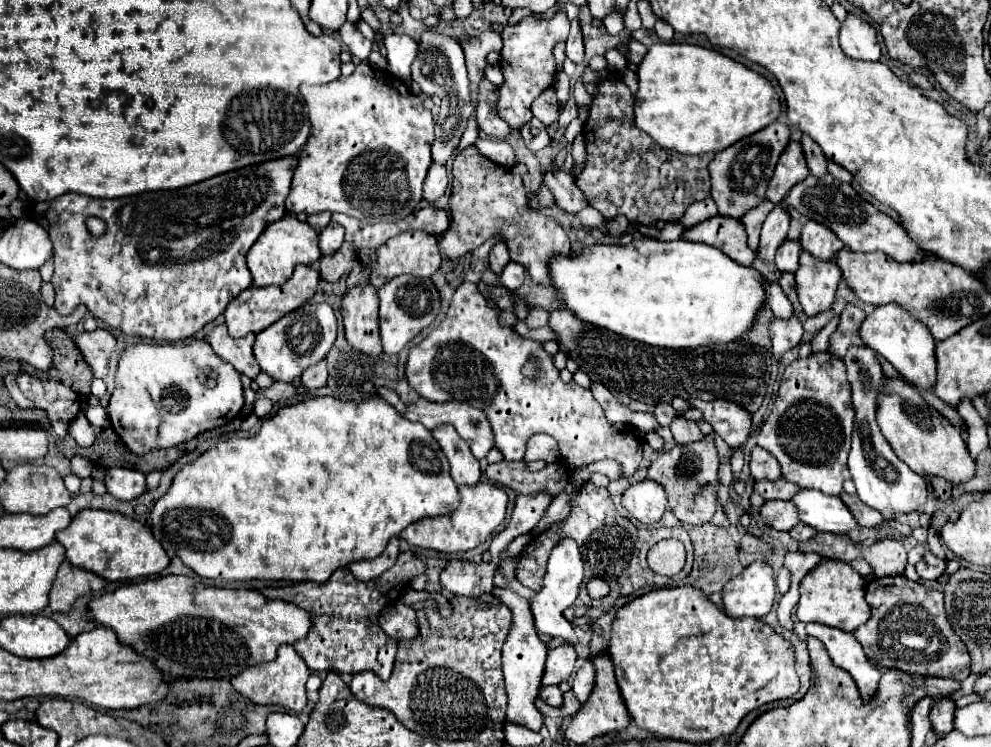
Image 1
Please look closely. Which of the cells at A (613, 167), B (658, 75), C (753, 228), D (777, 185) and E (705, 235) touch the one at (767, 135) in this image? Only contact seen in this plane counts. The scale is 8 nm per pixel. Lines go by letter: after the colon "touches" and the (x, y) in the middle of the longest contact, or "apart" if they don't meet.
A: touches (709, 175)
B: touches (745, 137)
C: touches (753, 207)
D: touches (774, 169)
E: touches (729, 216)

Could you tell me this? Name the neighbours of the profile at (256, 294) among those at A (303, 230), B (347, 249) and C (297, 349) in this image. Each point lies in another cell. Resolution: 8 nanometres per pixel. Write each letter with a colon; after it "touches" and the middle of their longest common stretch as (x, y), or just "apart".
A: touches (287, 279)
B: touches (319, 273)
C: touches (282, 316)

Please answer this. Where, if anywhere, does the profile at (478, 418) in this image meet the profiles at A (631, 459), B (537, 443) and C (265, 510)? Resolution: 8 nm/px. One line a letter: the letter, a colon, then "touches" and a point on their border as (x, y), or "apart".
A: touches (469, 404)
B: apart
C: touches (416, 421)

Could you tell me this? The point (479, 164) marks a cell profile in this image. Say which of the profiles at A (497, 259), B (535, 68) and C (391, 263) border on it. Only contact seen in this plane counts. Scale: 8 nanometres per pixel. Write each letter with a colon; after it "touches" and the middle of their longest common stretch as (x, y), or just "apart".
A: touches (506, 247)
B: apart
C: touches (439, 248)

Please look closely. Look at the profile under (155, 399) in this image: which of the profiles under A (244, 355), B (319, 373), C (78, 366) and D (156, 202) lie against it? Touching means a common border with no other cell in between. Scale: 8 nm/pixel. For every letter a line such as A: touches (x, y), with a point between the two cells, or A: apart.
A: touches (219, 356)
B: apart
C: apart
D: touches (177, 341)

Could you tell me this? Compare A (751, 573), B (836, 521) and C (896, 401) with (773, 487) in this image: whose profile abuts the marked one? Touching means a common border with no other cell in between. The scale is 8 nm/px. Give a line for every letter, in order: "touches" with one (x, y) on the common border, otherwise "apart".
A: apart
B: touches (794, 493)
C: apart

